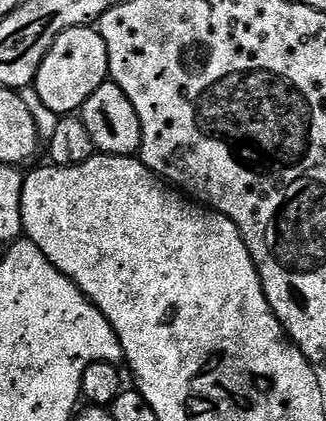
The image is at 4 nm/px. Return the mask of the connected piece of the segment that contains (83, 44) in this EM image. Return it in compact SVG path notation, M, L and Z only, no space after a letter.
M94 26L74 27L57 37L40 61L35 74L33 89L49 109L60 117L78 112L85 102L102 83L109 79L109 53L105 41Z

